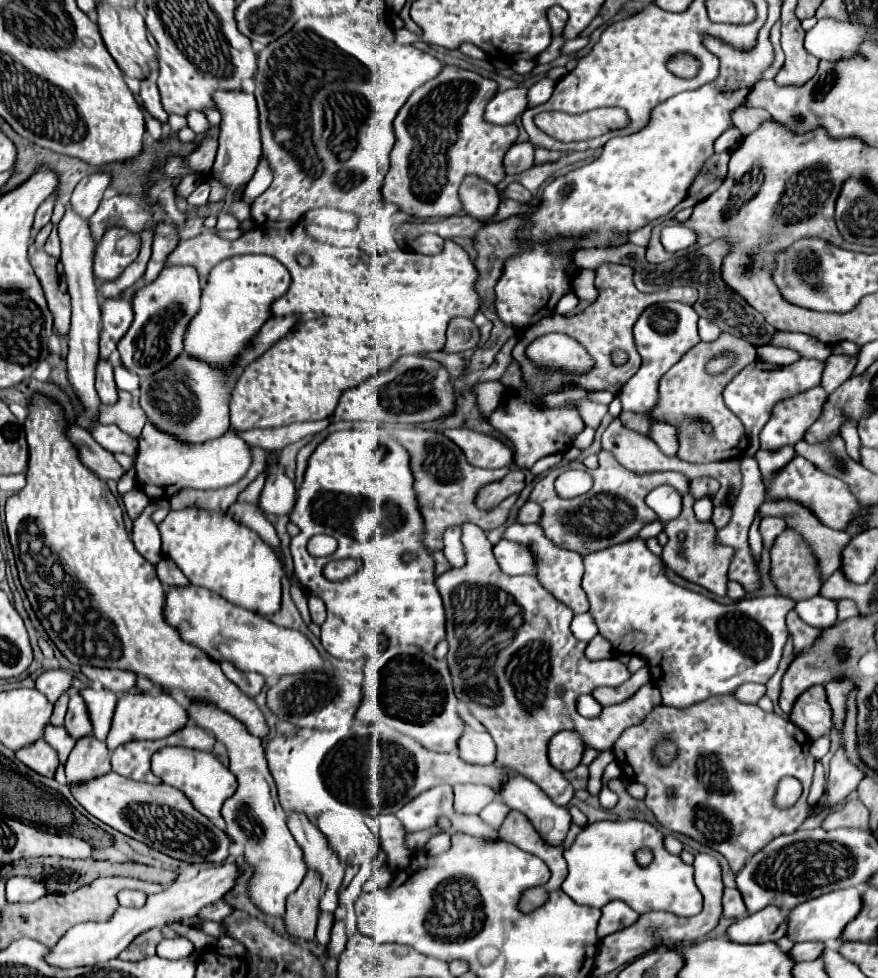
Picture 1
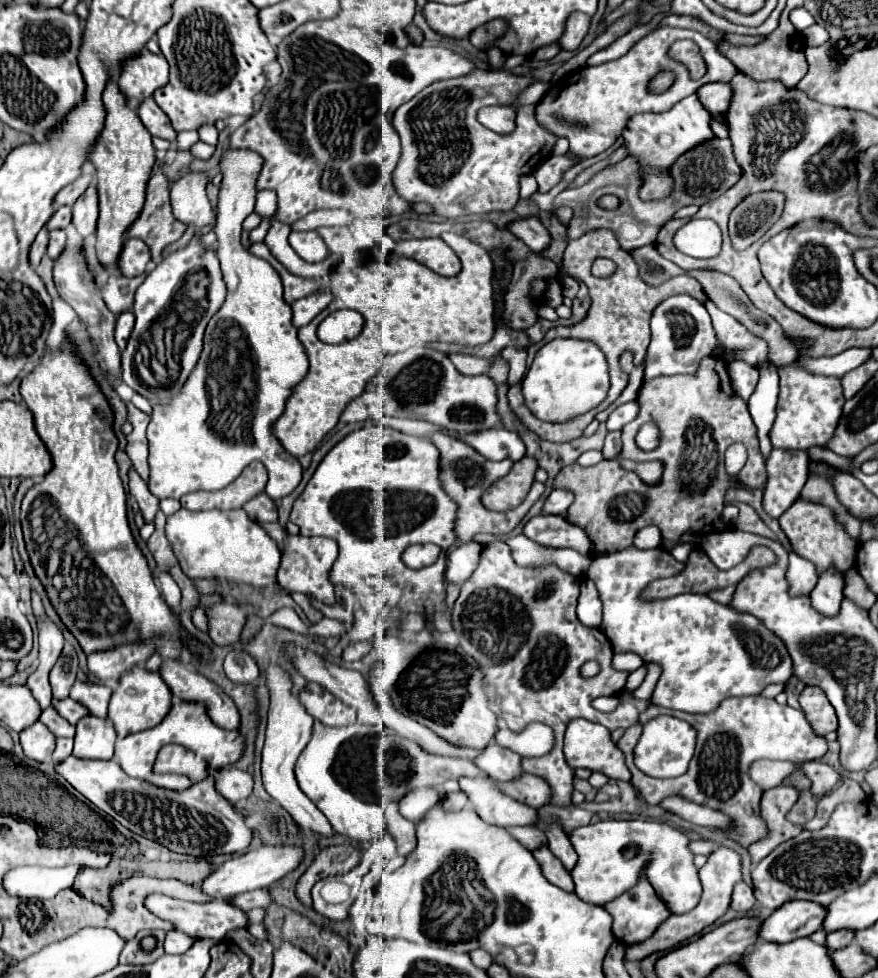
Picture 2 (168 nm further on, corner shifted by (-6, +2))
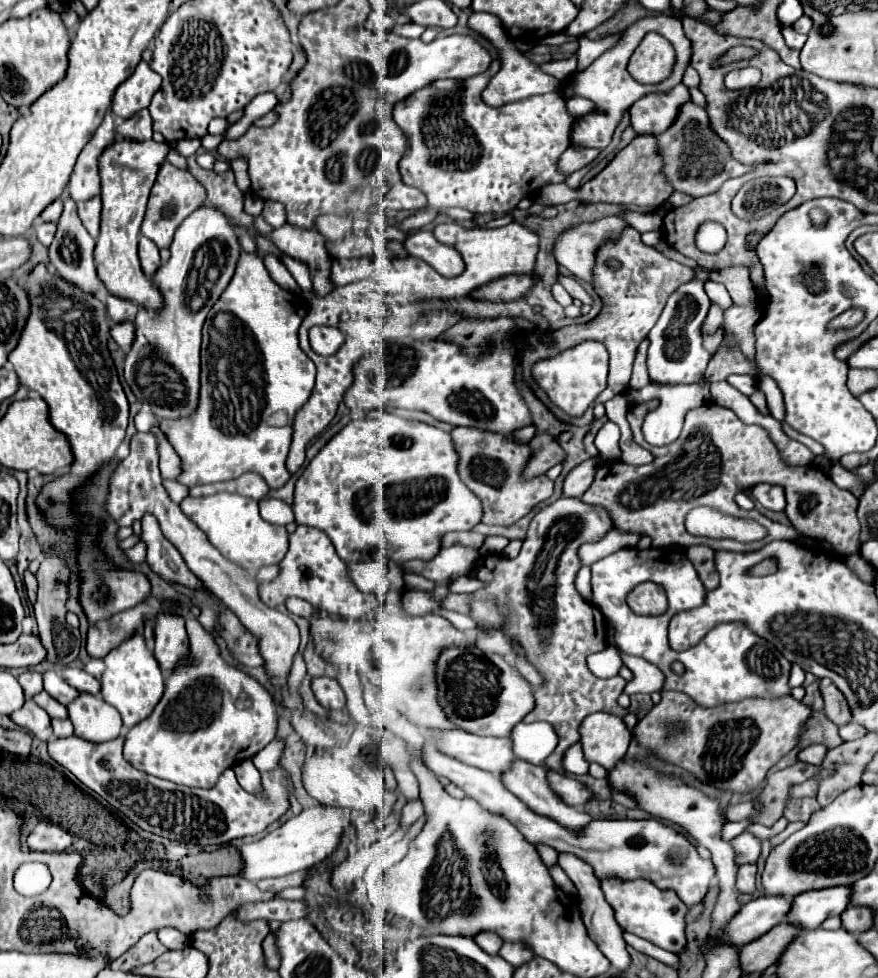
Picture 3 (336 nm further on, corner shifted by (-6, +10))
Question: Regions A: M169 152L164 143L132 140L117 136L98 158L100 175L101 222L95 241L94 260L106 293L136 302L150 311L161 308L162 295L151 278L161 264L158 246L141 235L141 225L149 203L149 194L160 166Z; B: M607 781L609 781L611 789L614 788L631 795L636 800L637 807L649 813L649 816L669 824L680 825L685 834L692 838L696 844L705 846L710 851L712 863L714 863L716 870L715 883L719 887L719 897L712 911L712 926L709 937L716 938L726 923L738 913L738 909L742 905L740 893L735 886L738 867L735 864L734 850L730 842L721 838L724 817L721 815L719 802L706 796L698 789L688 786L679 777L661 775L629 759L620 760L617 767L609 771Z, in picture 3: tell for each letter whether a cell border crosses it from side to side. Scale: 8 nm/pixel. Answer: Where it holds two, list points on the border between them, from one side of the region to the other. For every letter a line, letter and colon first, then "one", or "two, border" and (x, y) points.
A: two, border (141, 235), (137, 242), (138, 261), (141, 269), (150, 279)
B: one

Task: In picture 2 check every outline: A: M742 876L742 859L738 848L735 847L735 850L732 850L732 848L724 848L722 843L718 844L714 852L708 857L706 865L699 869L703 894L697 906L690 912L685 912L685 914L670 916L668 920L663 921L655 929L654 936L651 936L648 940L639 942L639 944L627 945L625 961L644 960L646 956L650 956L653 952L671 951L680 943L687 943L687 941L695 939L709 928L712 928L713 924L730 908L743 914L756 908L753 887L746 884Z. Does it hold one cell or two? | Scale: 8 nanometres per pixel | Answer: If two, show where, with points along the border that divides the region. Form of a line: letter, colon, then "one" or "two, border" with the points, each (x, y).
A: two, border (742, 881), (738, 881), (733, 886), (730, 896), (730, 907)

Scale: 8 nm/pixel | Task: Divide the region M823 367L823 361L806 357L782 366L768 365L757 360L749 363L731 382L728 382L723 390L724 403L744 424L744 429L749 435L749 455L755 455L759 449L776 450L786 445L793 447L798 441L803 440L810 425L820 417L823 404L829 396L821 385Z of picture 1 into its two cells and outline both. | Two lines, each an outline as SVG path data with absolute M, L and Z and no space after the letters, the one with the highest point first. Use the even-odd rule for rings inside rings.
M806 357L782 366L768 365L757 360L749 363L731 382L728 382L723 390L724 403L744 424L744 429L749 435L749 455L755 455L759 450L759 432L768 422L773 406L780 400L797 396L798 393L821 385L823 367L823 361Z
M822 385L780 400L771 416L759 432L759 449L776 450L782 446L794 446L803 440L810 425L820 417L829 393Z

